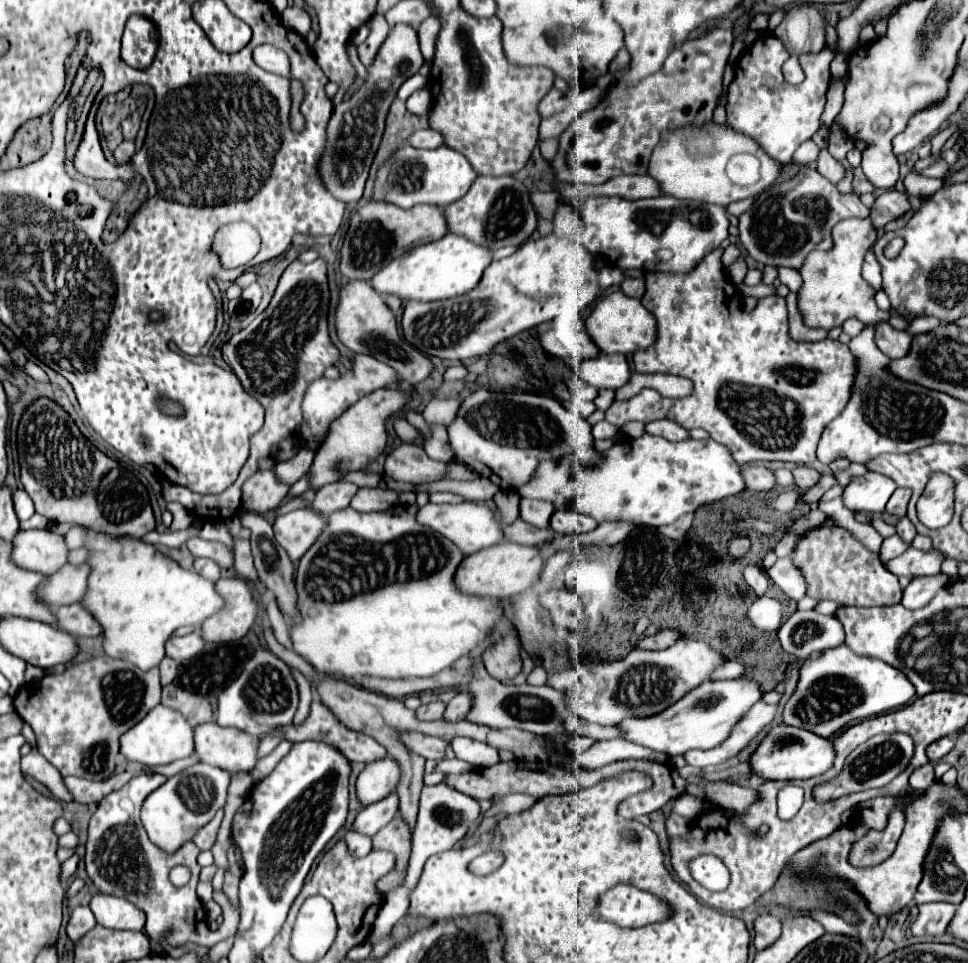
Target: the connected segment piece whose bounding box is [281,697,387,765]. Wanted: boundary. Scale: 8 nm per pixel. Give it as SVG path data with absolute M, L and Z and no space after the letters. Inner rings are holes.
M315 697L313 701L311 701L311 709L309 709L309 715L307 715L307 719L301 723L301 725L287 725L287 727L281 727L281 735L287 739L287 741L291 741L291 743L295 743L295 741L307 741L307 739L311 739L311 741L327 741L329 745L333 745L333 747L337 747L345 757L349 757L351 761L355 761L355 763L373 763L373 761L379 761L379 759L383 759L383 757L387 757L387 751L385 751L385 747L383 745L379 745L371 735L367 735L367 733L357 733L357 731L351 731L347 725L343 727L337 719L335 719L335 715L329 711L329 707L323 707L323 703Z

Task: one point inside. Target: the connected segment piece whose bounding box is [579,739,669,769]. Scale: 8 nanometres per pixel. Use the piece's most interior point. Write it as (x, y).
(603, 752)

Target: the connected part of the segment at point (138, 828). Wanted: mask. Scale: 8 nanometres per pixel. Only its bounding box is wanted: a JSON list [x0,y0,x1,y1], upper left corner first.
[85,775,239,947]

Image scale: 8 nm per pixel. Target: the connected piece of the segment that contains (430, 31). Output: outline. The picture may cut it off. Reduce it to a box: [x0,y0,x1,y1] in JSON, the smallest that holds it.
[417,15,439,61]

